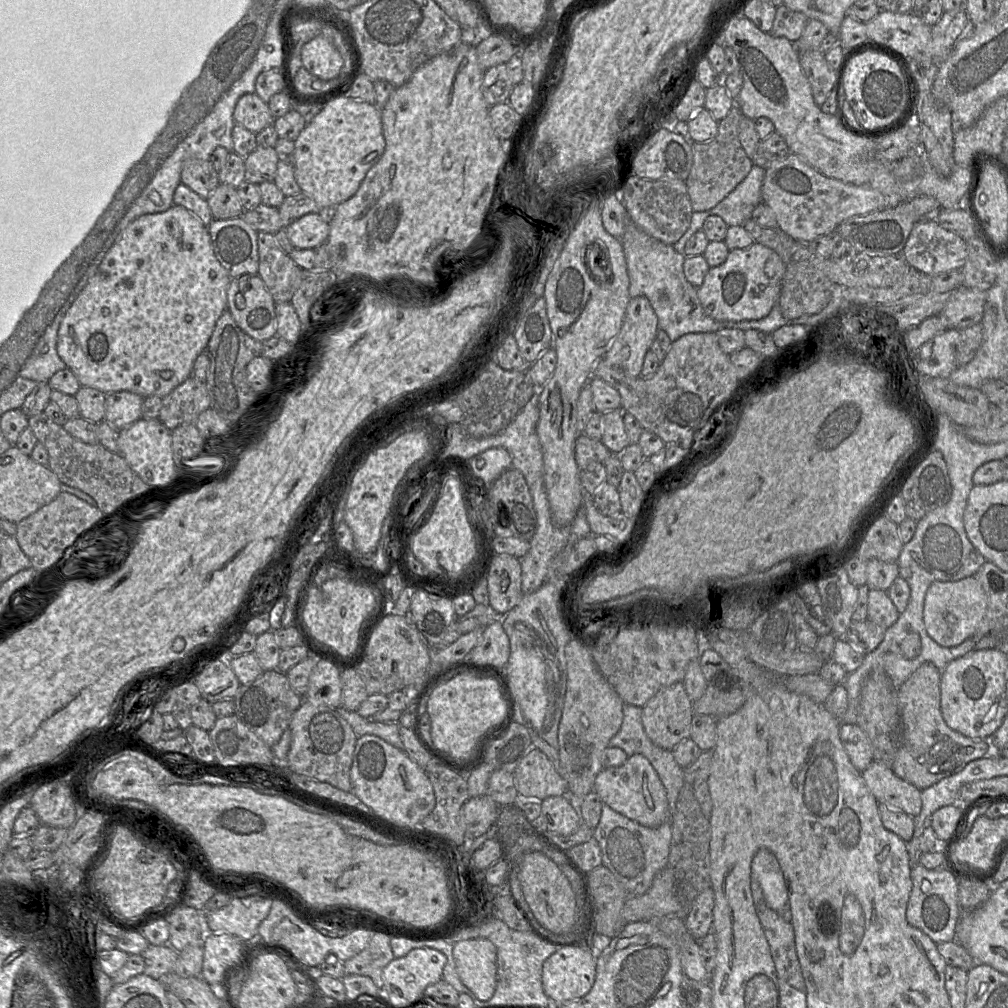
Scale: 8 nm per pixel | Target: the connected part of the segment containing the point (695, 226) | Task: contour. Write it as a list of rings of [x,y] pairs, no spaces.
[[[753,165],[747,177],[715,207],[703,212],[693,212],[688,230],[673,248],[684,254],[687,241],[694,233],[702,230],[705,220],[712,215],[721,217],[728,226],[743,227],[751,219],[756,206],[762,202],[764,176],[765,169]]]

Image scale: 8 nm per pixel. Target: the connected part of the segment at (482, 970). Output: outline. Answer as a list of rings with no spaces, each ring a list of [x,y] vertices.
[[[486,938],[453,944],[456,972],[460,981],[481,1001],[494,995],[497,986],[497,948]]]

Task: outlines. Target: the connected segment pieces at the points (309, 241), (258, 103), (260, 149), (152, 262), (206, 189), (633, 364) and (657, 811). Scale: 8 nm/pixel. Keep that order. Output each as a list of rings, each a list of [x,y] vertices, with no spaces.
[[[329,212],[305,214],[285,228],[294,248],[315,248],[327,241],[330,232]]]
[[[256,93],[239,98],[234,109],[234,121],[254,134],[274,124],[269,106]]]
[[[257,146],[245,159],[245,180],[259,185],[262,182],[273,182],[280,161],[273,147]]]
[[[173,205],[164,212],[145,214],[132,221],[117,237],[101,259],[76,300],[63,318],[57,338],[57,352],[67,367],[75,374],[81,386],[95,388],[105,394],[129,391],[142,396],[165,397],[192,375],[198,355],[206,349],[217,320],[227,308],[227,291],[231,277],[214,254],[207,226],[180,205]]]
[[[197,158],[184,161],[181,182],[204,199],[207,199],[220,184],[218,171],[211,160]]]
[[[645,296],[632,298],[620,332],[603,360],[630,376],[638,377],[657,331],[658,319],[650,301]]]
[[[641,754],[628,756],[621,766],[604,767],[595,778],[593,791],[604,804],[642,826],[655,828],[670,821],[665,787],[648,759]]]

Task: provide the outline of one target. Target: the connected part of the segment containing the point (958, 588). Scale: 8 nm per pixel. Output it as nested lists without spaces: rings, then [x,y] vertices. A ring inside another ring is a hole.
[[[975,576],[953,582],[933,582],[924,598],[923,621],[928,635],[942,647],[955,647],[971,638],[986,612],[986,595]]]

